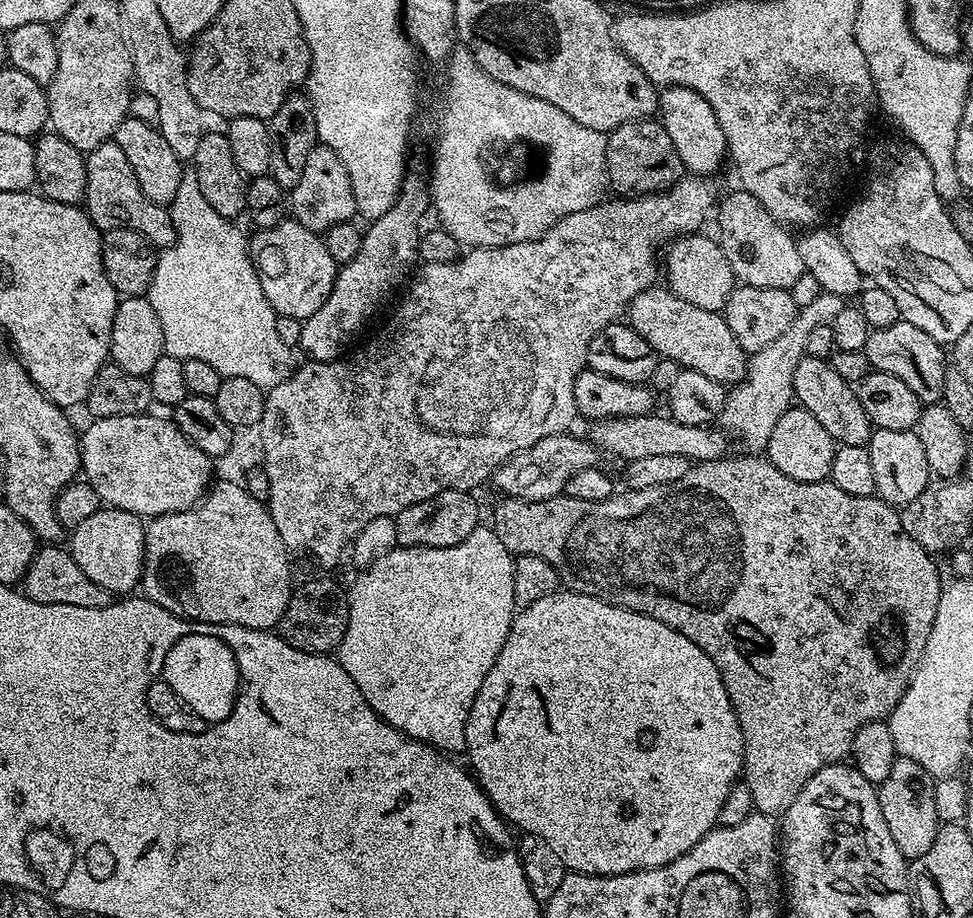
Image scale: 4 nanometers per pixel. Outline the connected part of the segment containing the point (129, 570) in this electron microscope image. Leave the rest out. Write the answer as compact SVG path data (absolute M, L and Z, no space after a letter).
M102 506L71 529L70 551L74 562L78 562L82 574L86 574L86 578L98 587L113 594L131 593L135 589L132 587L141 583L144 574L145 527L145 521L132 512Z

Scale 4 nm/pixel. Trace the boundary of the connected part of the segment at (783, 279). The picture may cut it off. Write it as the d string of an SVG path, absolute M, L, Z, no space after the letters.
M735 191L725 200L723 197L714 212L714 221L720 227L718 243L726 254L726 262L730 262L733 277L740 284L770 290L792 289L794 282L798 282L805 271L802 254L798 254L797 237L769 214L766 206L754 198L754 194Z

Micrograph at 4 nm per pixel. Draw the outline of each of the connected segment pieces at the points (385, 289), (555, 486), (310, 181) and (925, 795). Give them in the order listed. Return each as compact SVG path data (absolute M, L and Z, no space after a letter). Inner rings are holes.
M409 171L400 184L400 194L394 206L363 229L362 250L358 250L351 262L337 271L330 298L326 298L310 318L303 320L298 348L305 352L308 360L341 359L346 352L344 347L367 326L368 319L383 306L384 299L409 279L412 263L417 263L420 251L420 223L427 212L429 215L429 181L425 173L423 176L420 172Z
M561 434L558 436L547 436L534 446L514 454L502 467L497 468L494 473L496 488L504 496L513 496L519 500L545 500L561 495L578 470L590 470L601 463L602 453L591 439L573 434Z
M317 143L310 150L302 178L298 178L298 182L290 190L290 212L302 226L321 234L332 226L349 223L357 215L350 174L346 174L342 158L338 158L338 154L334 154L334 150L330 150L325 144Z
M897 755L894 766L890 766L890 774L878 785L882 818L886 818L886 830L890 830L890 838L894 838L894 846L898 846L905 861L911 862L922 858L926 850L934 843L940 829L938 810L934 810L934 786L936 780L918 766L918 762L910 762L910 758Z

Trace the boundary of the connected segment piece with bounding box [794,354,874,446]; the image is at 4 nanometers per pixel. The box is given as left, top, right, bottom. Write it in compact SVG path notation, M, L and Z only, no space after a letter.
M807 354L802 357L798 370L794 370L794 396L799 407L814 414L814 418L826 426L826 434L830 434L837 445L865 446L872 437L874 429L870 418L866 418L866 410L862 410L857 389L848 384L828 360Z

